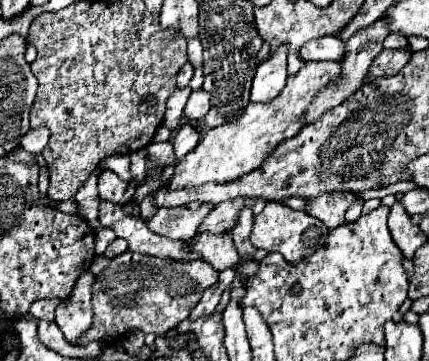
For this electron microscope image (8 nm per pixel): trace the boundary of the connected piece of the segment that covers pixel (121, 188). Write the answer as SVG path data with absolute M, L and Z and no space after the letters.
M103 171L99 175L99 197L109 203L119 203L123 193L127 191L127 183L119 179L113 171Z

